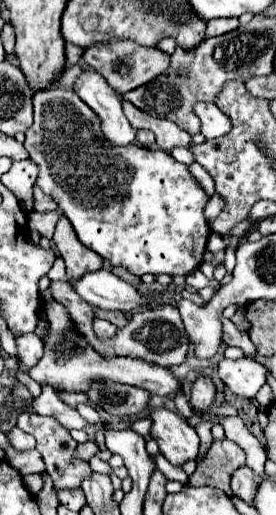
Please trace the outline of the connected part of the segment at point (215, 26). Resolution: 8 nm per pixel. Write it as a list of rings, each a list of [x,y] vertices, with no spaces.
[[[211,19],[207,23],[207,37],[223,35],[223,33],[229,33],[229,31],[233,31],[237,27],[239,27],[237,19]]]

